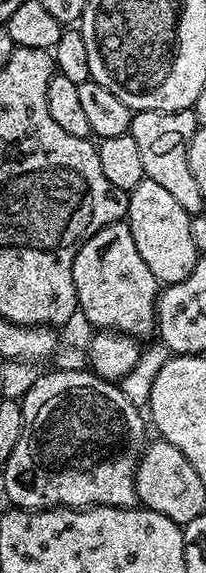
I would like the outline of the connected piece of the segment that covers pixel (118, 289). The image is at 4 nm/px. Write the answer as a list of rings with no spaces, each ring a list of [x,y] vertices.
[[[125,220],[96,231],[83,243],[72,264],[72,283],[76,283],[81,316],[86,316],[95,330],[135,339],[155,332],[160,282],[152,275],[148,263],[144,263],[140,251],[136,251],[132,231]]]

